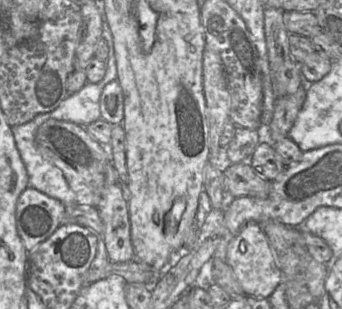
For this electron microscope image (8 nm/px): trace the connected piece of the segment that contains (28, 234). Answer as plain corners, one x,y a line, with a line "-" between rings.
27,187
16,204
16,226
24,248
33,251
61,225
67,207
59,200

